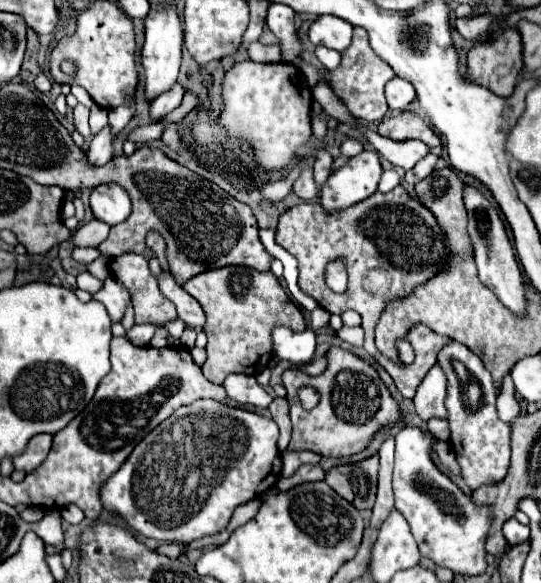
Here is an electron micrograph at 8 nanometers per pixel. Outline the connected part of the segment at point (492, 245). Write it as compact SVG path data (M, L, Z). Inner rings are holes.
M465 185L463 187L463 203L469 215L469 237L475 247L475 261L477 261L477 271L481 283L491 289L505 307L509 307L513 313L523 315L525 309L525 291L523 291L523 275L515 259L513 245L505 233L505 225L501 221L499 211L491 205L489 199L483 197L483 193L473 187Z

